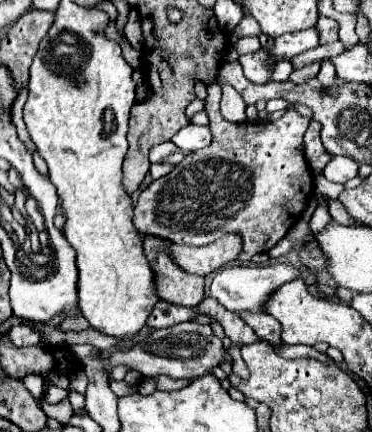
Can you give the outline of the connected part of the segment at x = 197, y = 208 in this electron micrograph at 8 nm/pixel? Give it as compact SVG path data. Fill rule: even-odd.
M211 84L207 88L209 96L205 100L205 110L209 114L209 128L213 132L213 142L209 148L191 152L177 164L167 176L153 180L139 196L135 204L135 228L145 234L155 234L167 238L175 244L189 246L207 246L219 236L229 232L241 234L243 252L241 262L249 262L255 254L269 252L285 234L303 218L311 196L313 196L313 172L309 172L305 154L303 154L303 136L309 126L309 118L297 114L295 106L289 104L283 116L269 124L253 122L229 122L219 112L221 86Z

